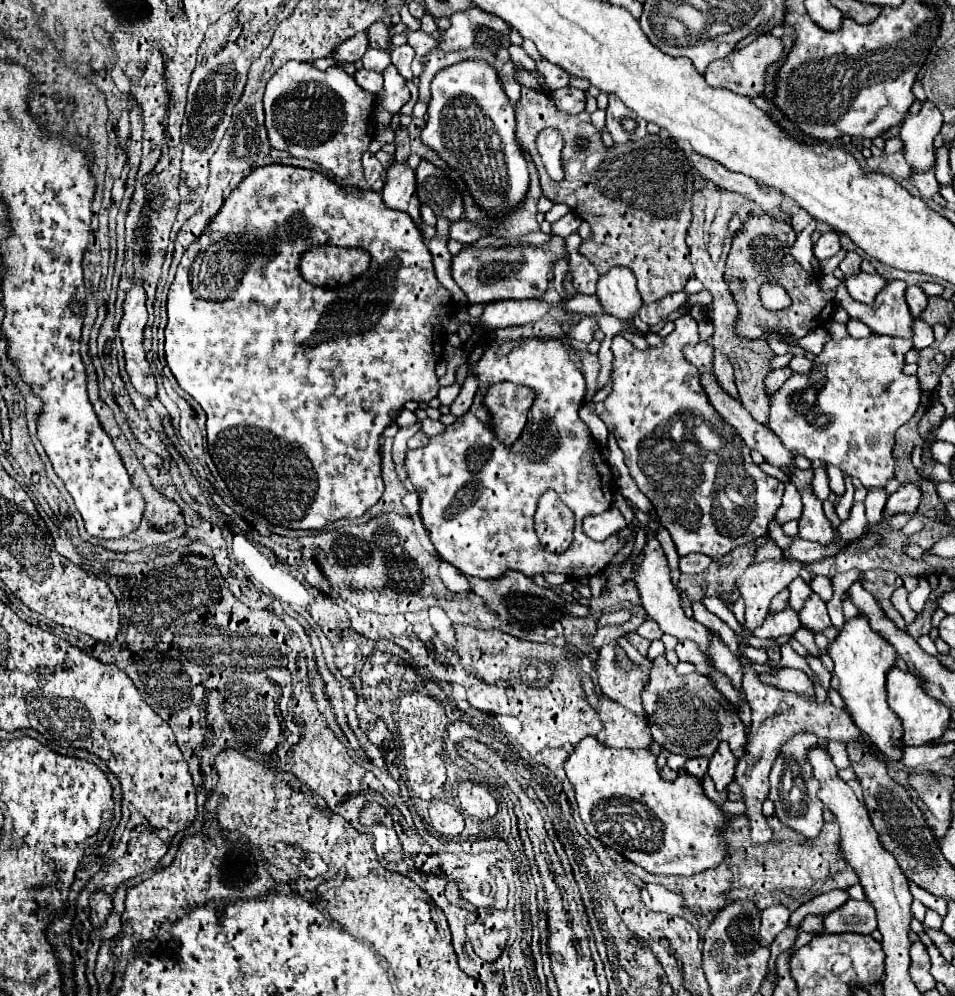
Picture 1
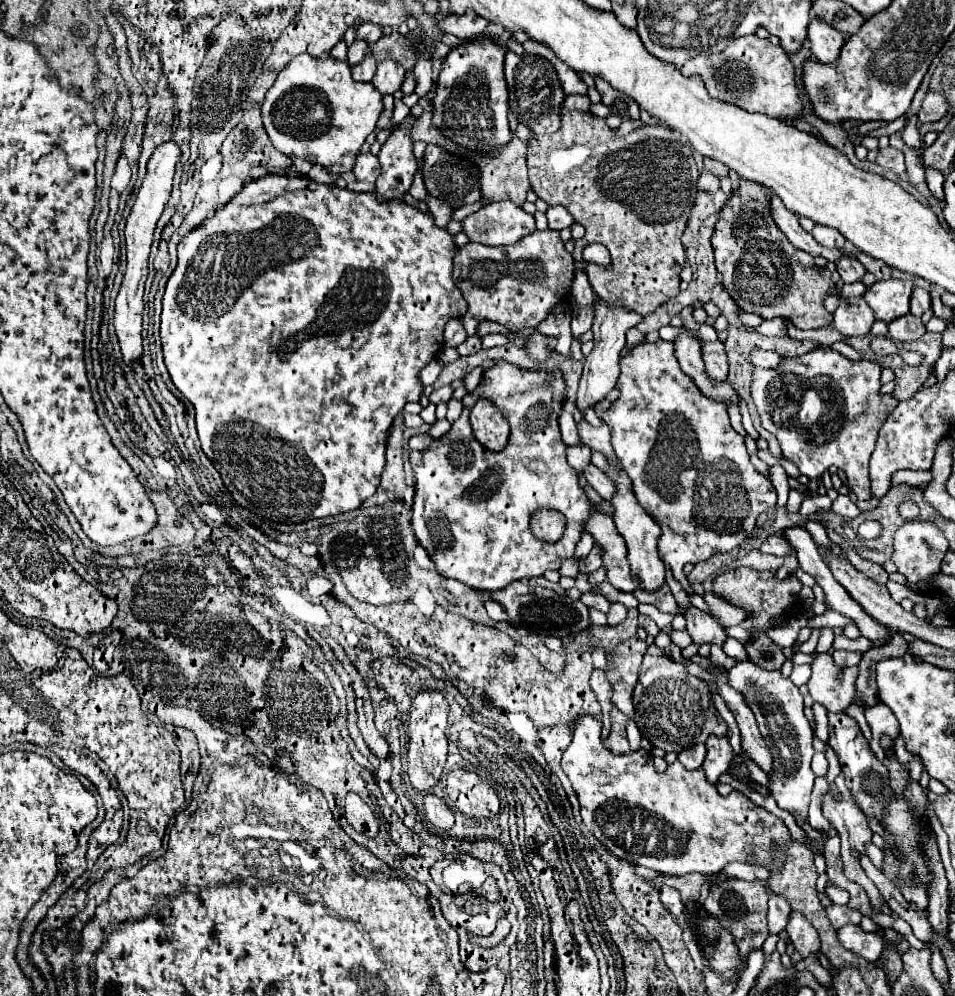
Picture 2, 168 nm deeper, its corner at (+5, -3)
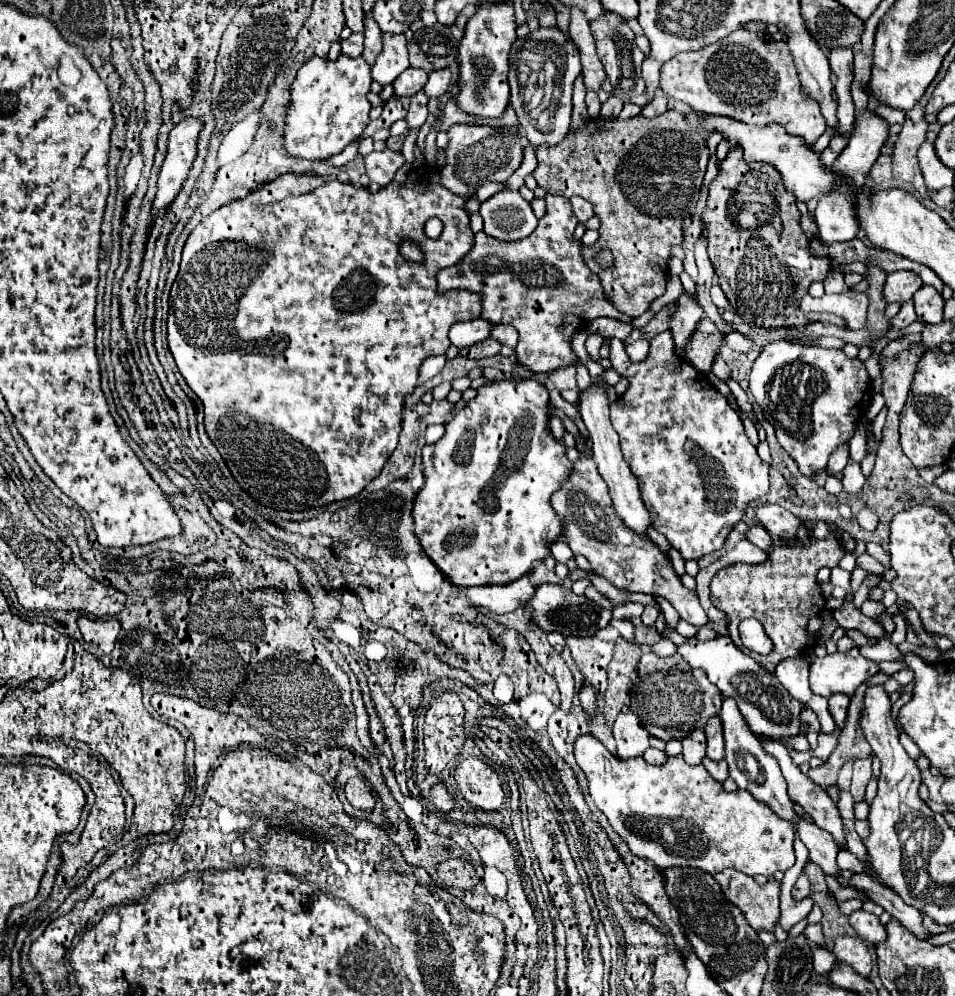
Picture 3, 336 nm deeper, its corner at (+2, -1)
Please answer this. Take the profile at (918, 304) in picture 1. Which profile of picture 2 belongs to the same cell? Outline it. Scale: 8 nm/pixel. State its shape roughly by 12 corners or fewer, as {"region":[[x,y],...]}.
{"region":[[915,287],[911,313],[921,317],[931,309],[929,291]]}

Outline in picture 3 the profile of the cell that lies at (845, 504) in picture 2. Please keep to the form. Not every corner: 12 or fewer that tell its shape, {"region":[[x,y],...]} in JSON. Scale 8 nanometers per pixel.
{"region":[[848,463],[842,473],[844,493],[858,495],[866,483],[858,463]]}

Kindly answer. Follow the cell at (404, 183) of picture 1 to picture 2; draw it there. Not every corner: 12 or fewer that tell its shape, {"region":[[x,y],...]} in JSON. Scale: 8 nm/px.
{"region":[[405,117],[377,155],[375,193],[403,199],[419,169]]}

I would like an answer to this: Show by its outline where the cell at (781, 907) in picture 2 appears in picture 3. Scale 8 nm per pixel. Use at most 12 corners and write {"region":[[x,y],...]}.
{"region":[[800,875],[792,887],[796,901],[810,895],[810,881]]}

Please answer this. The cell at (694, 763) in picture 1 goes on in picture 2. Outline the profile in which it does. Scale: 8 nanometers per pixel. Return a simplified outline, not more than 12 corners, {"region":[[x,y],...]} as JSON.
{"region":[[693,745],[679,753],[685,769],[699,769],[705,759],[705,745]]}

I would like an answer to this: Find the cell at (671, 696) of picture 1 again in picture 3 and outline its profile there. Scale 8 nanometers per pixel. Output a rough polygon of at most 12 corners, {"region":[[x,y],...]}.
{"region":[[644,653],[630,709],[656,739],[682,741],[722,695],[678,653]]}

